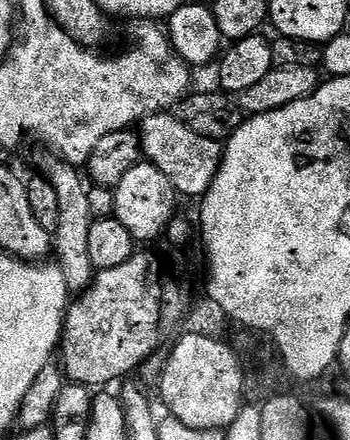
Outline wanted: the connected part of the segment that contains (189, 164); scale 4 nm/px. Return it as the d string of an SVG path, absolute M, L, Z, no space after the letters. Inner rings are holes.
M174 113L150 115L140 124L142 154L178 191L179 196L195 195L201 197L212 185L216 173L222 164L223 144L216 139L200 137Z

